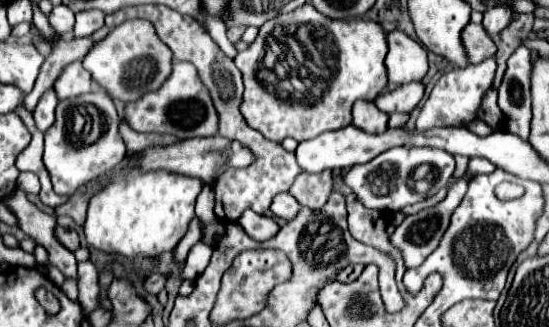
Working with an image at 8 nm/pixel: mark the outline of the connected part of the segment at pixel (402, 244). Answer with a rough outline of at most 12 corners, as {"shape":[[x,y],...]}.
{"shape":[[467,180],[449,186],[435,208],[407,216],[391,234],[405,268],[439,246]]}

